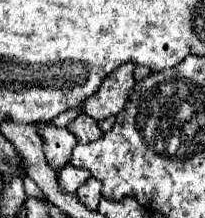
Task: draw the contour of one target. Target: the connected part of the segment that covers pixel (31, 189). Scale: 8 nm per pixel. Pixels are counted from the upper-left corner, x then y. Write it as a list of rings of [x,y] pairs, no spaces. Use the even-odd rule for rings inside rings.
[[[23,174],[22,180],[24,184],[24,190],[27,198],[35,197],[42,200],[47,200],[46,196],[41,192],[37,184],[29,178],[27,174]]]

